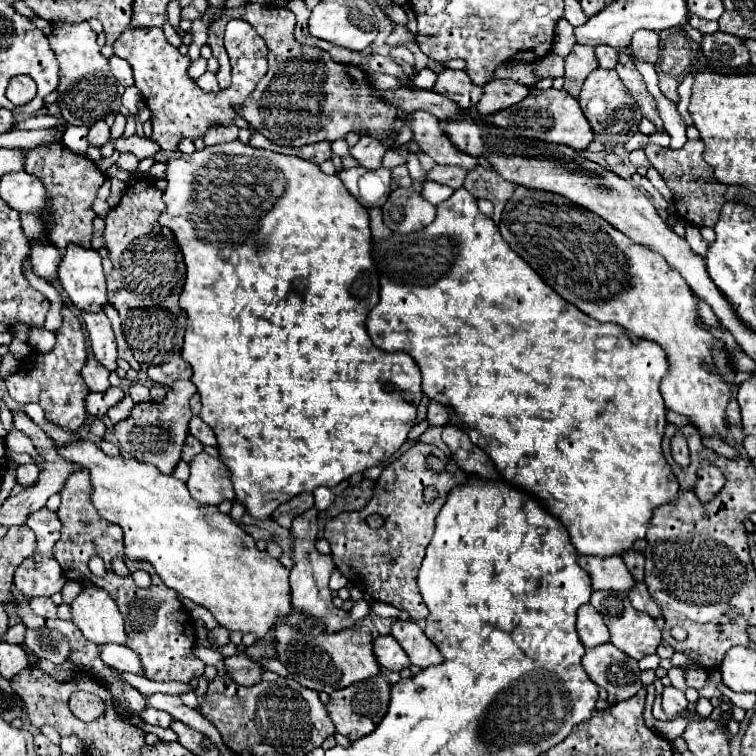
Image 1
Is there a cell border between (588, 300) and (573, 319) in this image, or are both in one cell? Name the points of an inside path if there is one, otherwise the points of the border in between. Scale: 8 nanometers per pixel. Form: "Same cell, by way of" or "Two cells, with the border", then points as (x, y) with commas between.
Two cells, with the border (539, 275), (559, 296), (562, 296), (567, 302), (574, 304), (587, 316), (598, 320), (600, 323), (620, 324), (625, 330), (632, 333)

